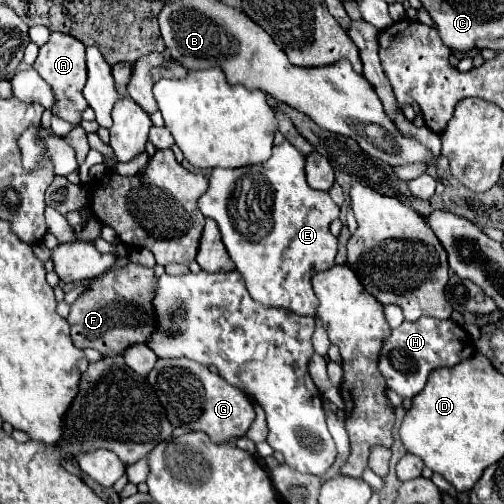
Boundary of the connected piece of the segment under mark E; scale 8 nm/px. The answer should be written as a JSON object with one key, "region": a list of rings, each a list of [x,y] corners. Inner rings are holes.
{"region":[[[283,142],[281,146],[273,146],[273,154],[267,162],[263,164],[253,164],[253,166],[243,166],[243,168],[215,168],[211,178],[209,178],[209,188],[207,192],[199,198],[199,210],[203,212],[203,216],[207,218],[213,218],[221,230],[221,236],[223,236],[223,244],[231,256],[231,260],[235,262],[235,270],[243,276],[245,280],[245,286],[247,286],[247,292],[251,294],[251,298],[267,308],[285,308],[285,310],[291,310],[299,316],[315,316],[317,312],[317,296],[313,294],[313,288],[311,288],[311,276],[315,272],[321,272],[321,270],[327,270],[331,268],[335,262],[335,254],[337,254],[337,238],[329,232],[329,224],[333,220],[339,218],[339,206],[331,200],[331,196],[327,192],[317,192],[313,190],[307,180],[305,180],[305,158],[303,154],[299,154],[289,142]]]}

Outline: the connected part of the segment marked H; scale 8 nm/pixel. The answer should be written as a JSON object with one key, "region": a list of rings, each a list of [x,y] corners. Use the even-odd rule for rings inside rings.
{"region":[[[421,316],[415,322],[405,320],[383,342],[379,354],[379,372],[387,380],[387,388],[395,390],[405,400],[417,396],[425,388],[431,370],[441,366],[455,366],[461,360],[471,358],[473,354],[475,348],[469,342],[469,334],[459,324],[455,324],[453,320],[437,320],[437,318]]]}

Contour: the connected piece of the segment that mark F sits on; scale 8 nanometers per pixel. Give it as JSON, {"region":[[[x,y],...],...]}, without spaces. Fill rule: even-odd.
{"region":[[[129,262],[123,268],[115,268],[93,278],[87,290],[71,304],[69,326],[71,340],[77,348],[95,348],[103,356],[123,354],[131,344],[147,344],[149,336],[157,328],[157,318],[153,310],[153,294],[157,290],[157,276],[153,270]],[[115,282],[115,286],[111,284]],[[111,286],[113,298],[111,300]]]}

